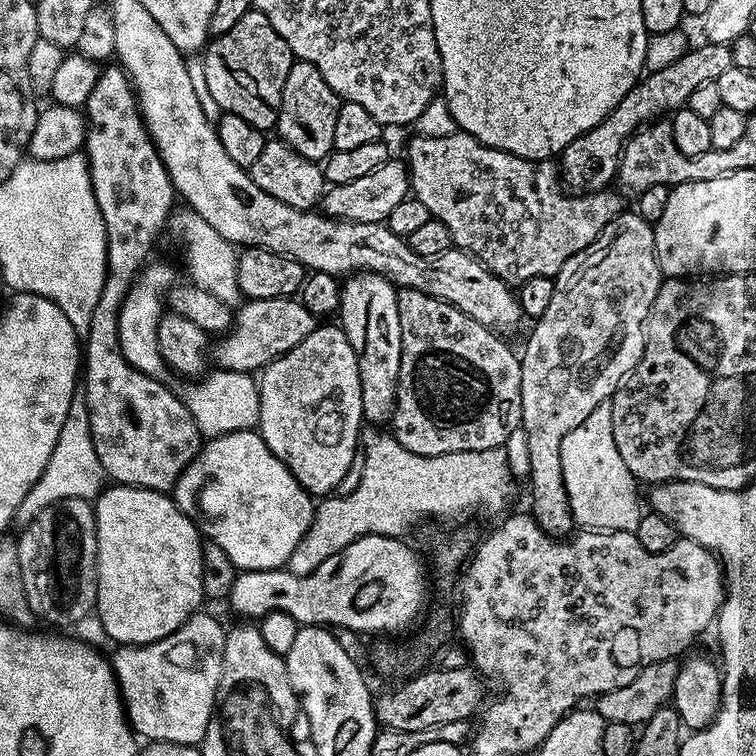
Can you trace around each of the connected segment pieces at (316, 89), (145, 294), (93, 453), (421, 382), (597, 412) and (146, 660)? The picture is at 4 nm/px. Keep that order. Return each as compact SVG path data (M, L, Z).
M296 60L286 74L286 86L282 90L280 113L276 119L275 131L279 139L289 144L302 158L323 162L334 150L334 126L338 119L341 99L318 74L316 67L305 60Z
M151 264L137 276L122 302L118 322L120 353L124 355L126 362L133 364L142 374L155 380L167 381L170 369L158 350L158 322L166 315L166 290L172 287L177 276L168 264Z
M77 390L70 402L66 422L62 422L62 434L58 434L54 454L50 454L50 462L46 462L46 470L38 478L38 482L34 482L30 494L22 498L16 511L15 523L20 526L29 524L39 512L66 498L82 498L91 501L100 495L105 484L104 467L102 462L98 462L98 450L94 450L94 442L90 434L88 403L83 391Z
M401 288L396 293L398 298L398 322L402 322L402 366L398 370L398 390L396 391L396 408L392 412L390 431L396 441L410 454L423 456L441 456L442 454L458 454L466 450L490 450L491 448L504 448L512 435L517 435L522 418L522 370L520 369L520 356L507 344L503 335L492 329L482 326L482 322L474 322L470 314L462 314L452 304L445 300L424 294L422 290Z
M611 403L599 404L594 410L594 414L590 414L590 418L586 418L586 422L582 422L582 426L570 430L570 434L566 434L566 438L562 438L560 453L562 454L562 478L565 484L569 486L580 484L577 488L573 487L568 494L568 505L572 511L573 521L584 530L635 533L638 530L638 522L642 515L642 507L640 508L642 496L639 496L632 488L619 488L616 485L631 485L633 478L630 470L626 470L626 462L622 462L622 454L618 454L618 446L614 446Z
M200 610L174 634L158 642L120 646L116 653L111 653L112 672L120 683L120 699L137 737L175 744L199 745L203 741L224 673L225 631L225 625Z

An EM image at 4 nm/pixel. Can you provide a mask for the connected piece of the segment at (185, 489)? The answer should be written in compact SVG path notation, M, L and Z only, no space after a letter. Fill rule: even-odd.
M256 430L211 437L192 459L190 466L182 470L174 489L174 499L211 543L226 550L236 569L246 572L284 568L290 554L294 554L294 546L298 546L308 533L314 515L313 497L298 482L298 478L294 478L283 460L279 460L270 446L266 446Z

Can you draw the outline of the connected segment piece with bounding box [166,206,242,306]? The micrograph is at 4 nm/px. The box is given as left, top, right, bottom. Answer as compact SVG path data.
M180 206L173 211L166 223L167 231L173 232L180 239L180 248L184 251L184 264L188 267L191 283L202 286L202 290L210 290L222 302L236 306L241 303L242 295L238 286L237 245L231 244L214 226L206 222L198 213L187 206Z

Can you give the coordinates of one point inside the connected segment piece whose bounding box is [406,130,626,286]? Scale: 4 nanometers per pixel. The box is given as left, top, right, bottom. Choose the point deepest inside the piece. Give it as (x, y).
(513, 214)

